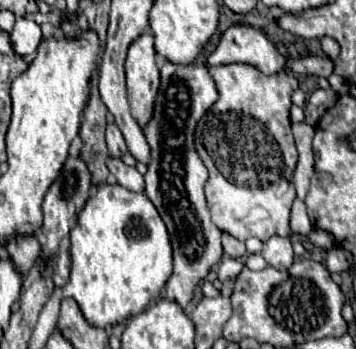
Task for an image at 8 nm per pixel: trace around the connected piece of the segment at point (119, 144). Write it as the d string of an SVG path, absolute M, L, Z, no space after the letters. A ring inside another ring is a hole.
M115 123L107 125L107 147L109 147L109 155L117 157L117 159L121 159L127 153L125 139L123 139L123 135Z

